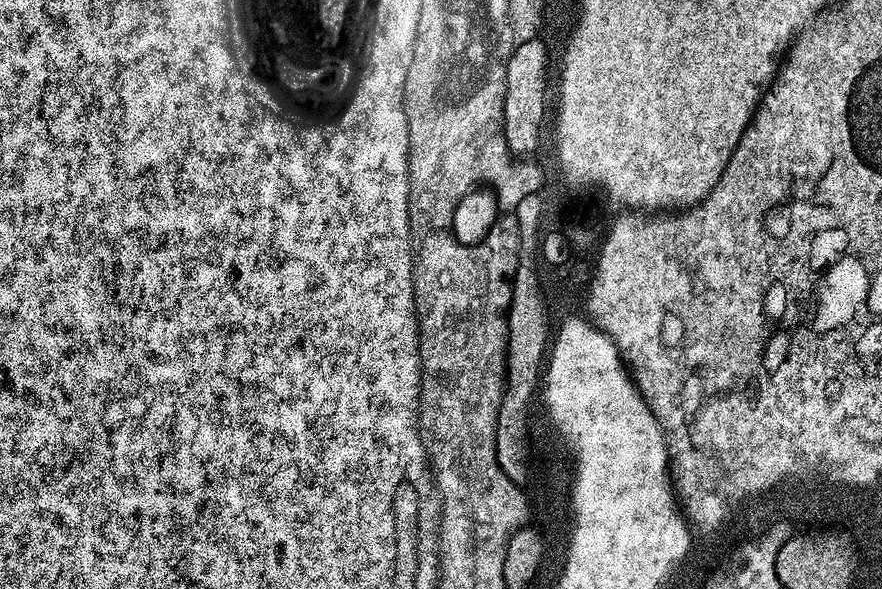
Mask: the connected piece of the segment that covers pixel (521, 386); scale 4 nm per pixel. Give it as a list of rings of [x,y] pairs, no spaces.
[[[518,282],[513,290],[513,304],[509,314],[509,366],[508,385],[498,425],[498,460],[502,470],[512,478],[524,476],[524,408],[528,408],[528,396],[532,396],[532,384],[541,387],[546,372],[546,357],[554,336],[552,320],[548,317],[546,293],[531,282]]]

